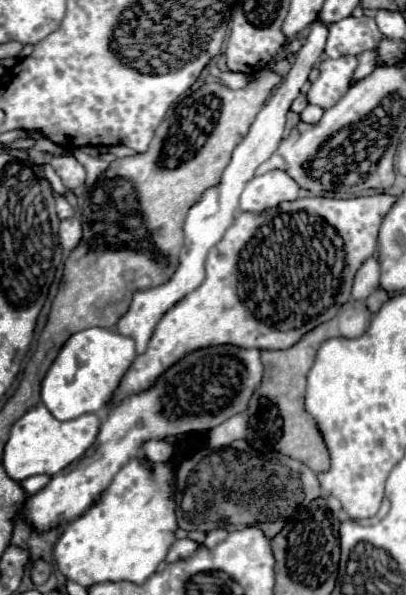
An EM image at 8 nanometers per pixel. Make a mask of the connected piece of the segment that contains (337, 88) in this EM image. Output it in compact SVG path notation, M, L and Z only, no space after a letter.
M345 55L341 59L321 61L319 77L317 81L313 81L307 93L309 103L319 105L323 109L333 107L333 103L337 103L337 99L341 99L341 95L345 95L345 91L349 89L349 81L355 67L357 67L357 57L351 55Z

